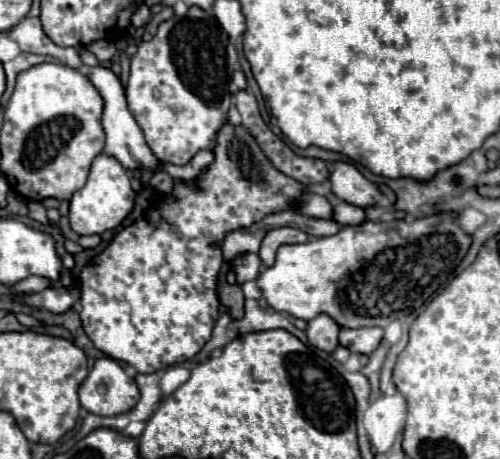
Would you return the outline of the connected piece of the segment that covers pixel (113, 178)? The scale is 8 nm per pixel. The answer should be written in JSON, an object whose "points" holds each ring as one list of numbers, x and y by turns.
{"points":[[102,153,92,161,86,185,78,189,70,199,70,213,68,213,70,227,78,235,96,235,96,233,102,235,104,231,116,229,134,209,134,199,136,193,132,189,130,173,114,157]]}

